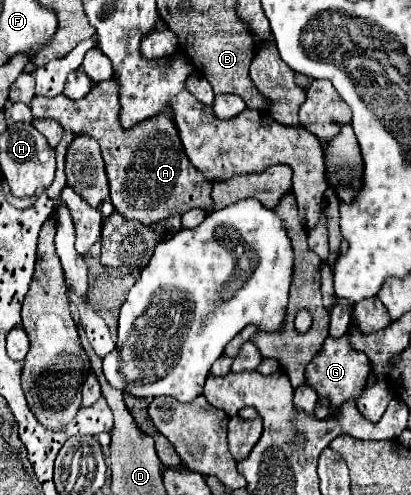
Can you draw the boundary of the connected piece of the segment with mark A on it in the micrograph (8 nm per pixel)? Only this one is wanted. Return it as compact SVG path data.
M117 78L105 80L101 84L95 84L93 90L81 98L81 100L69 100L67 96L59 94L53 98L47 96L35 96L31 100L31 110L35 118L53 118L57 120L65 132L71 132L73 136L79 134L87 134L95 140L99 140L101 152L103 152L103 160L105 160L105 168L107 168L107 178L109 178L109 186L111 186L111 202L115 206L115 210L125 216L127 220L139 220L141 224L155 224L163 218L175 216L175 214L183 214L191 208L203 208L205 212L213 212L215 204L211 198L211 182L205 180L201 176L201 172L197 172L197 168L193 168L193 164L189 162L187 154L183 152L183 144L179 138L179 130L173 122L173 110L165 108L163 112L131 126L131 128L123 128L119 122L119 82Z

